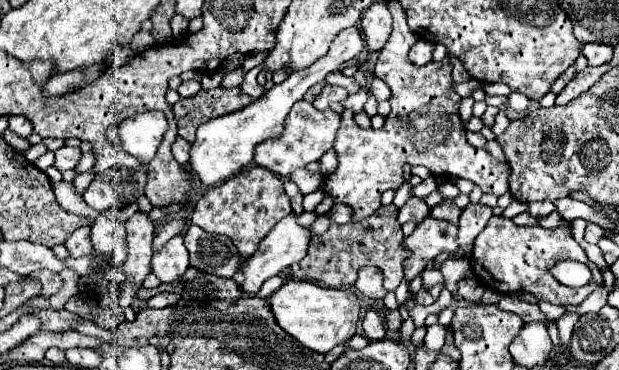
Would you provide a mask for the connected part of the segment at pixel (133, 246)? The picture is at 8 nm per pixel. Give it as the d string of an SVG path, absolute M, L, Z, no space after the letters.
M137 211L127 227L127 251L129 257L123 265L123 271L127 275L125 283L119 285L119 305L129 307L131 299L137 295L139 287L143 285L143 279L147 273L151 273L151 241L155 237L155 225L149 219L147 213Z

